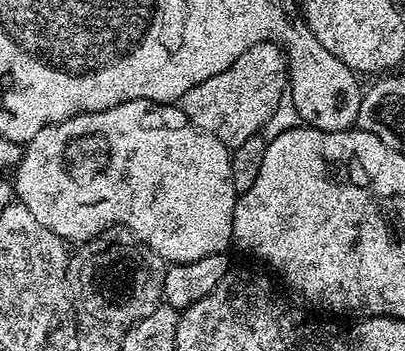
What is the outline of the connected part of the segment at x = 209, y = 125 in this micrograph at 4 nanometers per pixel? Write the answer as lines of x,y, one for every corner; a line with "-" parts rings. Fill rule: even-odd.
262,41
245,51
221,75
213,75
193,87
181,99
190,124
213,135
234,151
245,139
262,134
263,128
288,92
287,59
284,50
272,41

